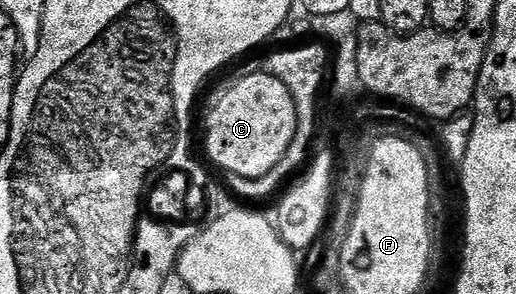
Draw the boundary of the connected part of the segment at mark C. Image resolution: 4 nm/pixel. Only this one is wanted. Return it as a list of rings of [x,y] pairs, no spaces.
[[[265,73],[246,75],[243,79],[236,80],[223,93],[222,100],[211,109],[210,120],[206,123],[206,151],[222,173],[259,179],[264,177],[264,173],[268,173],[268,169],[276,169],[284,153],[288,153],[288,145],[292,145],[292,137],[297,128],[296,105],[286,86],[276,77]]]

